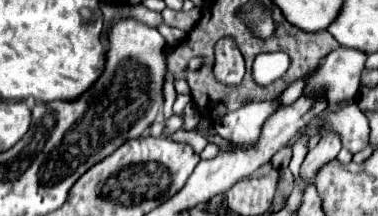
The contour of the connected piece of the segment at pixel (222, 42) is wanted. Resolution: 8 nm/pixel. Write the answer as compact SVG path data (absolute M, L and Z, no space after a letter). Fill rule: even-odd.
M223 37L215 43L213 75L221 85L227 85L227 87L241 85L241 81L243 81L245 61L231 37Z

